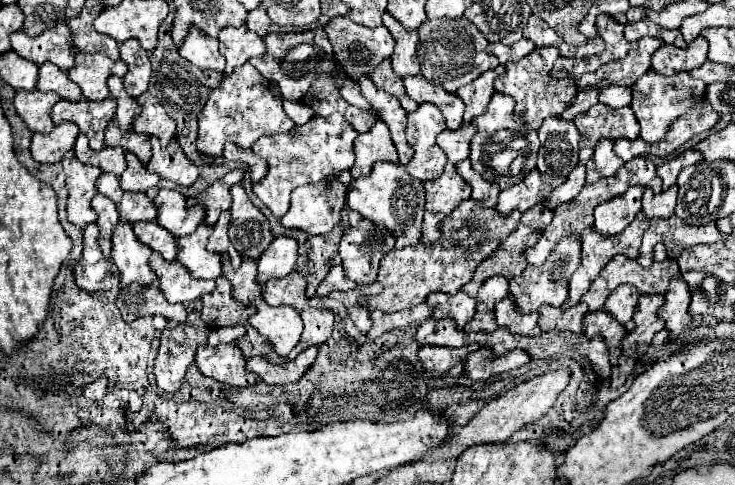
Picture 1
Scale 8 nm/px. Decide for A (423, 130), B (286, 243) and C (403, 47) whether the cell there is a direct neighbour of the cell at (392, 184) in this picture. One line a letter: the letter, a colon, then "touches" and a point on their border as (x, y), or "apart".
A: touches (413, 176)
B: apart
C: apart

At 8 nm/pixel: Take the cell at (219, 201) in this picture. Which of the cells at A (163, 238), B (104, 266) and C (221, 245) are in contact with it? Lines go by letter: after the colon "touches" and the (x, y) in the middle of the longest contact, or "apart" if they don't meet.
A: apart
B: apart
C: touches (219, 216)

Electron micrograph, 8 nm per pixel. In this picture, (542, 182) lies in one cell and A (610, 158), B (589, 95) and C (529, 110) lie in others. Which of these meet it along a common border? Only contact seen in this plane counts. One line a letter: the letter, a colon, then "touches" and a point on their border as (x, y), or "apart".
A: apart
B: apart
C: apart

